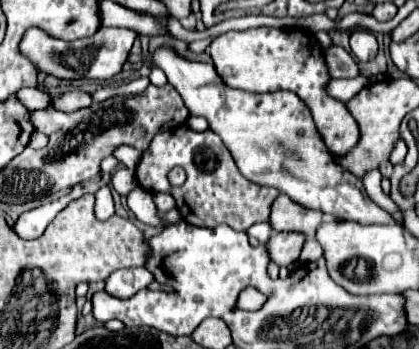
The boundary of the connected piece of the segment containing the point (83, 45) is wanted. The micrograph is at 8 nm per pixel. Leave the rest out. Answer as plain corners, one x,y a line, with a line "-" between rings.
30,27
22,35
22,45
18,45
18,47
20,47
20,53
28,57
28,61
34,61
34,67
40,73
54,75
58,79
106,81
106,79
112,79
122,69
134,39
136,39
136,33
130,29
100,27
100,31
94,33
92,37
80,39
76,43
68,43
68,41
58,41
56,37
50,37
46,31
42,31
38,27

